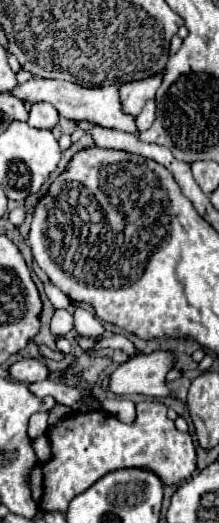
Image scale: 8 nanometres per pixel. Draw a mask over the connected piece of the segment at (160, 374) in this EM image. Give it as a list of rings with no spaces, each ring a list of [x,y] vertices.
[[[156,349],[152,353],[138,353],[130,357],[126,363],[122,363],[112,375],[110,375],[110,391],[118,395],[148,395],[148,397],[168,397],[170,389],[164,385],[166,383],[166,373],[174,367],[176,355],[172,351]]]

